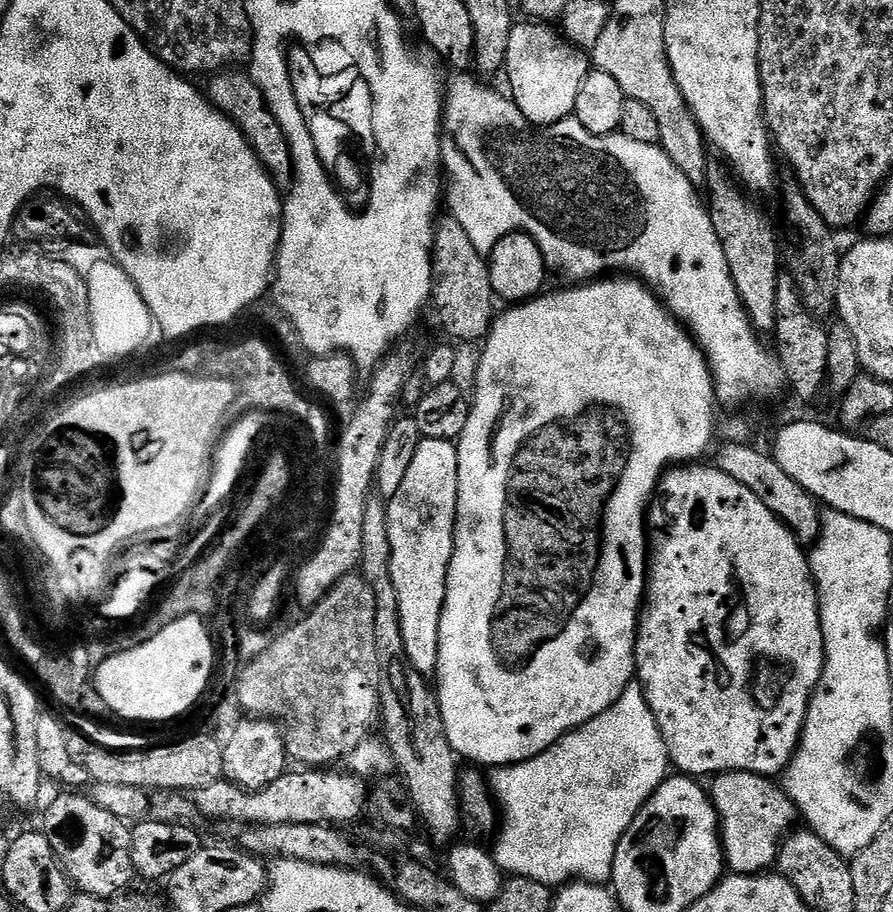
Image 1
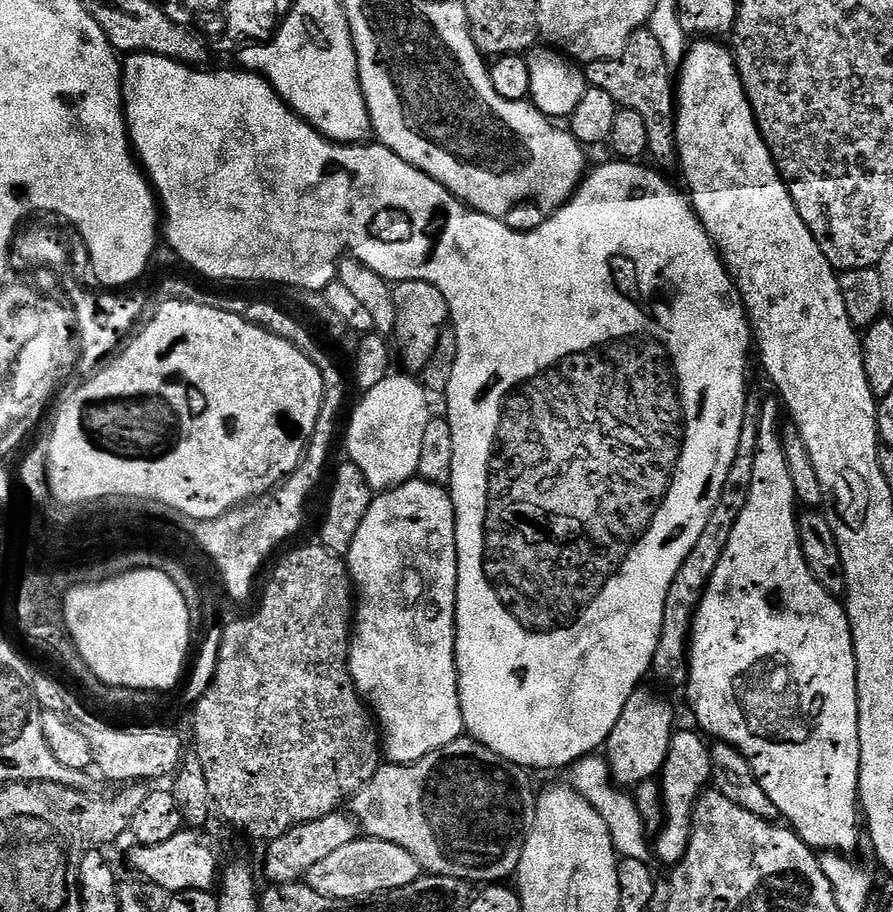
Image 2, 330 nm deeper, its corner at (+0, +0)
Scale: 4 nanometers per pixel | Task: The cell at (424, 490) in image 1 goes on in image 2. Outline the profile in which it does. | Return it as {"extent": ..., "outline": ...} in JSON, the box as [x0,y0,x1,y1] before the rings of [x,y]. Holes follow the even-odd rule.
{"extent":[346,478,464,764],"outline":[[[413,478],[398,485],[397,488],[390,488],[387,492],[373,495],[370,510],[366,510],[366,518],[362,518],[362,526],[358,526],[358,534],[354,534],[354,542],[350,542],[346,563],[354,585],[354,627],[348,645],[348,669],[360,692],[361,700],[368,705],[378,721],[378,728],[382,733],[383,759],[389,764],[413,764],[426,758],[426,754],[434,754],[434,750],[442,750],[442,746],[450,746],[450,742],[461,739],[464,732],[456,673],[458,546],[456,545],[456,511],[451,491],[445,485],[431,484],[429,480]]]}

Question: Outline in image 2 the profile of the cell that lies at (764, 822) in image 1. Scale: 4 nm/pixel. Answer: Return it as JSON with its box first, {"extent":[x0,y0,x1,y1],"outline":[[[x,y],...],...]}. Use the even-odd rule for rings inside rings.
{"extent":[654,731,712,866],"outline":[[[699,731],[672,733],[669,753],[666,754],[664,768],[658,775],[660,788],[664,791],[664,825],[654,836],[654,856],[667,866],[680,863],[688,853],[692,837],[692,810],[697,800],[704,795],[712,778],[712,754],[709,745],[704,745],[705,737]]]}

